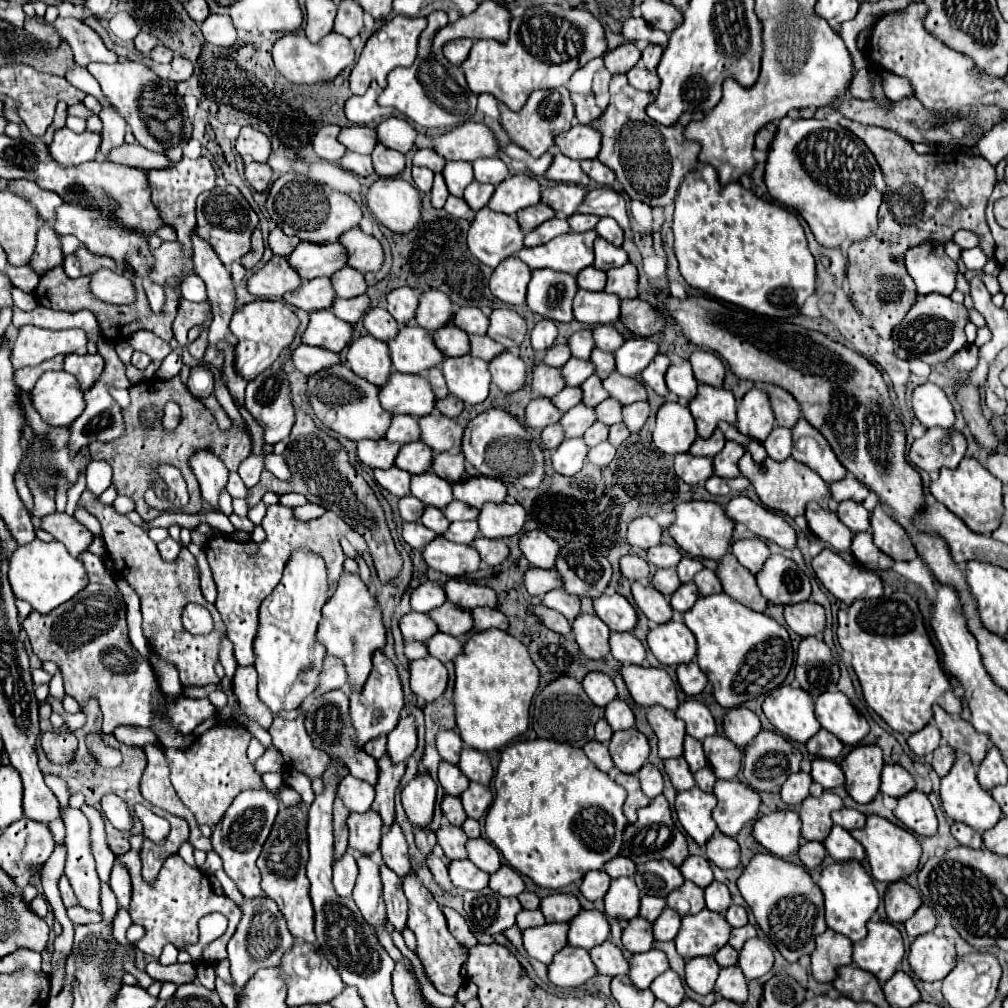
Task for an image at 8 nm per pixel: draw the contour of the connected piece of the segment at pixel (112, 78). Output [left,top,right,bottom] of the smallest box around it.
[88,60,190,162]

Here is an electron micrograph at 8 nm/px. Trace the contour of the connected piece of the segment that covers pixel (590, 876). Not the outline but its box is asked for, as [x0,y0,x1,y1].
[580,870,610,902]

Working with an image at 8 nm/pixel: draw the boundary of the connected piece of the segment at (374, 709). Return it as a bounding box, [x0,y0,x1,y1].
[350,650,404,746]

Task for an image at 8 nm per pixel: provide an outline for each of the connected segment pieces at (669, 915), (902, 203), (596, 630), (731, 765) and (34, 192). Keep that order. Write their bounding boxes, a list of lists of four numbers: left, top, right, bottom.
[[654,908,680,942],[840,118,996,338],[572,614,610,658],[704,736,742,780],[10,180,64,220]]

